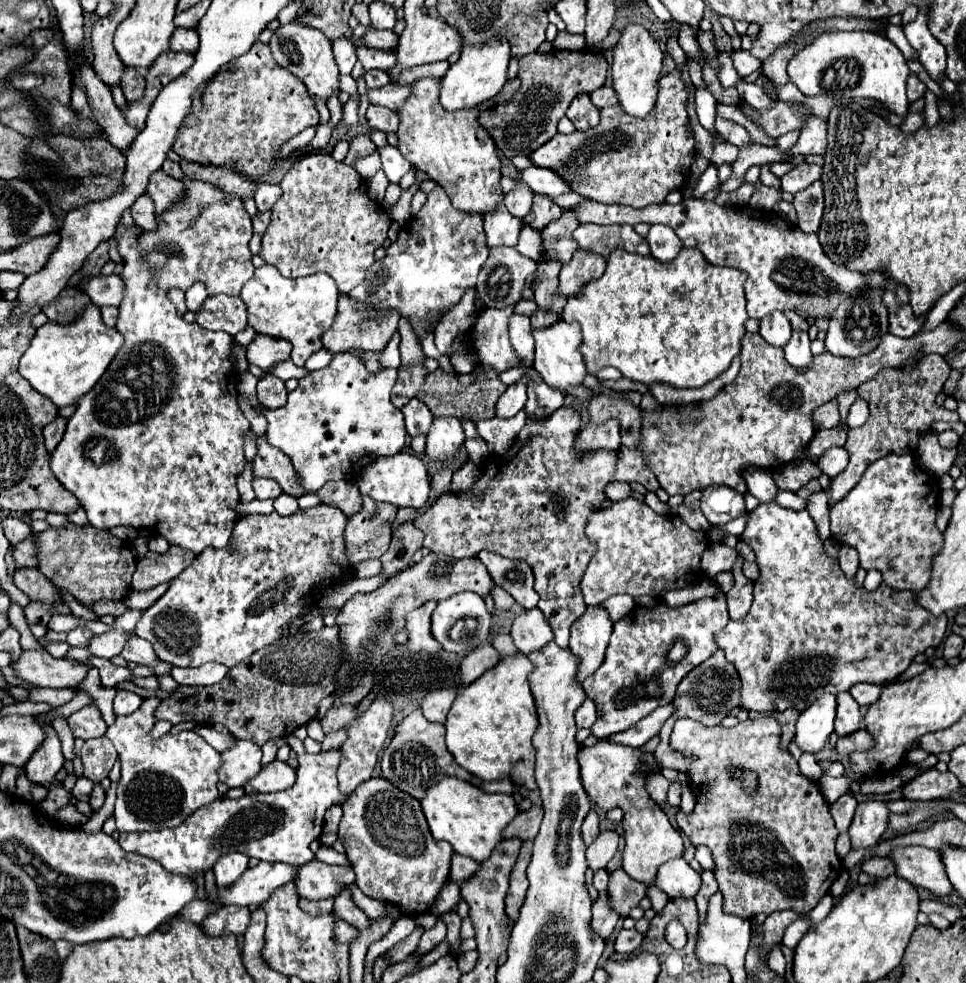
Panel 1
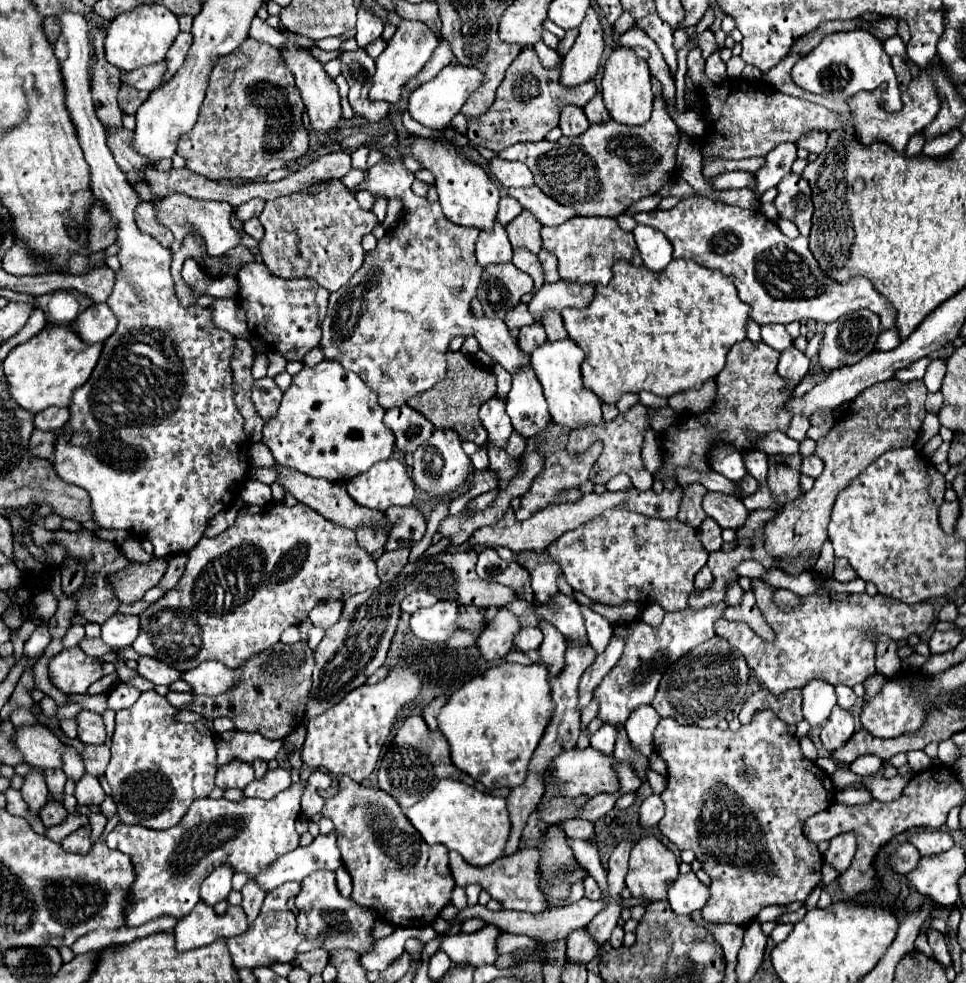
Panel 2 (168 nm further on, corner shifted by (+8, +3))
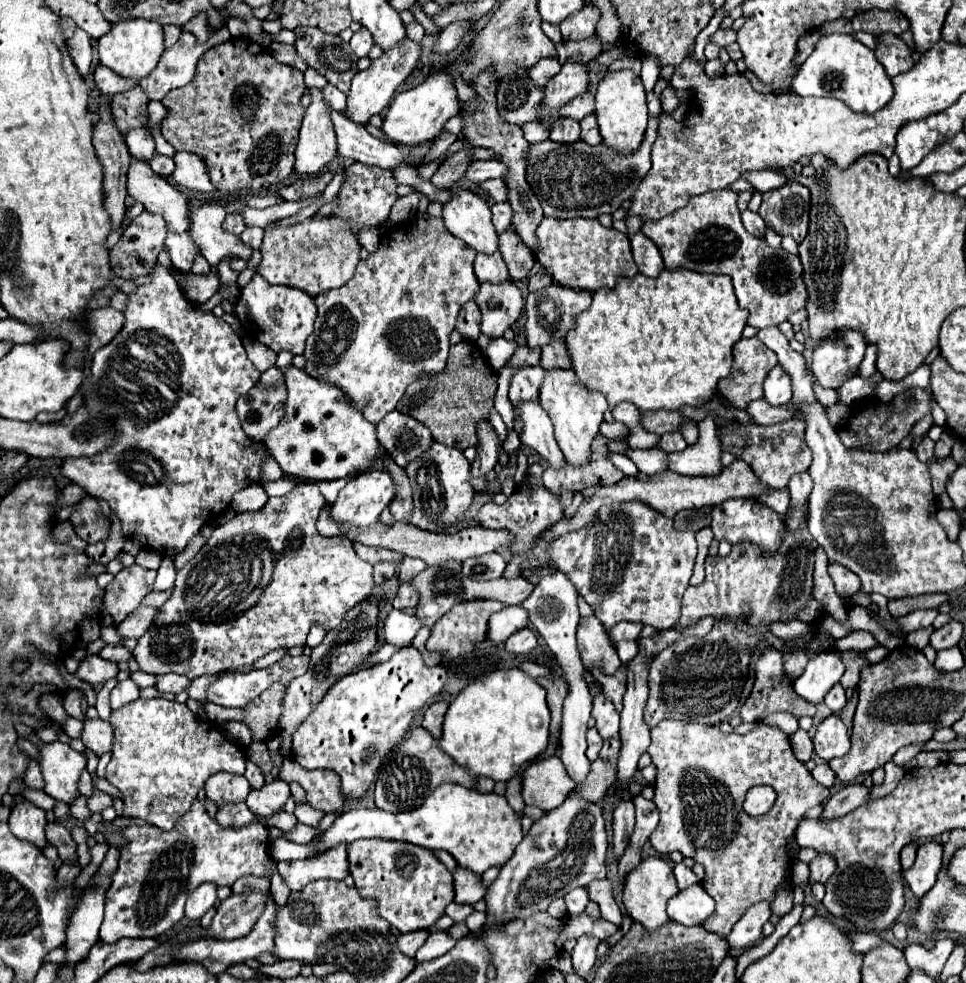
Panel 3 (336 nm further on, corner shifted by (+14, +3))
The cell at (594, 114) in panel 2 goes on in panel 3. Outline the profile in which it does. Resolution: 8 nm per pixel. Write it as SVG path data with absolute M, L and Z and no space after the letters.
M593 114L587 116L585 120L581 120L581 140L587 142L589 146L601 144L601 134L597 132L597 120Z

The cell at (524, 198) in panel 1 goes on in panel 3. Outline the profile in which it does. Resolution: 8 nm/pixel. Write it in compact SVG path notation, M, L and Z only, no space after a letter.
M501 202L501 204L493 204L491 206L491 212L493 212L493 226L497 232L505 232L509 226L511 226L511 208L507 202Z

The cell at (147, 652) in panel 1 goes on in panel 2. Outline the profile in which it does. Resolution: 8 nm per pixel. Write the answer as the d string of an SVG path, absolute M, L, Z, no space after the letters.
M139 656L137 664L139 664L137 666L139 676L143 676L145 680L149 680L153 684L165 684L165 686L169 686L171 682L175 682L175 680L181 678L179 670L175 670L175 668L163 664L161 660L151 658L151 656Z

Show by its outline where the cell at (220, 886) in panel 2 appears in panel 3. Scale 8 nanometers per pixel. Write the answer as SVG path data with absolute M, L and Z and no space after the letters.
M201 884L201 888L195 888L189 894L189 900L185 906L185 918L187 920L199 920L217 902L215 890L217 890L215 884Z

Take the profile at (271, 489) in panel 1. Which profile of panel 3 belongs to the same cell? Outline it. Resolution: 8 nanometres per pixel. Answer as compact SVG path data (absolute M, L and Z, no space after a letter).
M253 484L241 492L237 492L237 496L233 496L233 502L231 502L231 508L241 514L241 512L251 512L251 510L261 510L267 502L267 494L265 490L261 488L261 484Z

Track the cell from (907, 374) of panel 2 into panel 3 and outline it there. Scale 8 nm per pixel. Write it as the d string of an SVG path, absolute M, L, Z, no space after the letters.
M877 372L871 380L863 380L861 376L853 376L853 380L845 382L845 384L837 390L837 394L839 394L837 404L847 404L847 406L851 406L851 404L855 404L855 402L859 402L859 400L863 400L863 398L873 396L873 390L875 390L875 386L877 386L879 380L881 380L879 372Z

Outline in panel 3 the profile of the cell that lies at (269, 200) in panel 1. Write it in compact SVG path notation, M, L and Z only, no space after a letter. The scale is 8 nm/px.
M235 212L235 214L229 214L229 216L223 220L223 228L225 228L225 232L231 232L231 234L235 234L235 236L241 236L241 232L245 230L245 222L243 222L243 218Z

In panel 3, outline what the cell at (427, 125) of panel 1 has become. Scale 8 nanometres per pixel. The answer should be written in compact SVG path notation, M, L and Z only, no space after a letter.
M465 190L453 194L443 206L443 220L447 230L475 252L495 254L499 250L499 236L491 224L491 210L481 196Z

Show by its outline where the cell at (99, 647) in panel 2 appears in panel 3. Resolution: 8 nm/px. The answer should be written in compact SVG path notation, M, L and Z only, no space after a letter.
M107 644L107 646L101 650L99 656L105 658L105 660L111 660L111 662L127 662L133 654L131 654L131 650L125 648L123 644Z

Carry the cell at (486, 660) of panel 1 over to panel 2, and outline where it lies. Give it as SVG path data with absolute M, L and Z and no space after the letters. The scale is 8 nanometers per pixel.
M503 608L497 618L485 626L477 640L477 648L485 660L503 658L513 648L513 636L521 628L517 616L507 614Z

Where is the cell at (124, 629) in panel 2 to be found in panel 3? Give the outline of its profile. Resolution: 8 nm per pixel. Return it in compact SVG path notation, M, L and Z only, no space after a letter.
M139 606L137 610L133 610L121 624L117 624L117 630L125 636L125 638L141 638L151 624L155 622L159 614L159 608L151 608L151 606Z

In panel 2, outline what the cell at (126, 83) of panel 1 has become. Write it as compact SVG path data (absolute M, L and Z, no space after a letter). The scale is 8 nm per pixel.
M121 84L121 90L119 90L119 108L127 114L135 114L137 108L147 100L149 92L139 92L135 90L133 86L127 86L127 84Z

